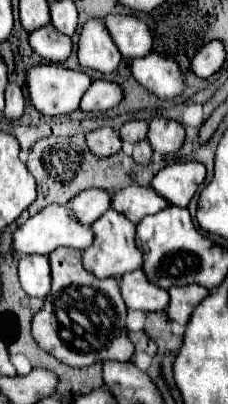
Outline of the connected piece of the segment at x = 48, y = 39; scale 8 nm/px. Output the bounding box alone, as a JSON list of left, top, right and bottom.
[30,25,72,63]

